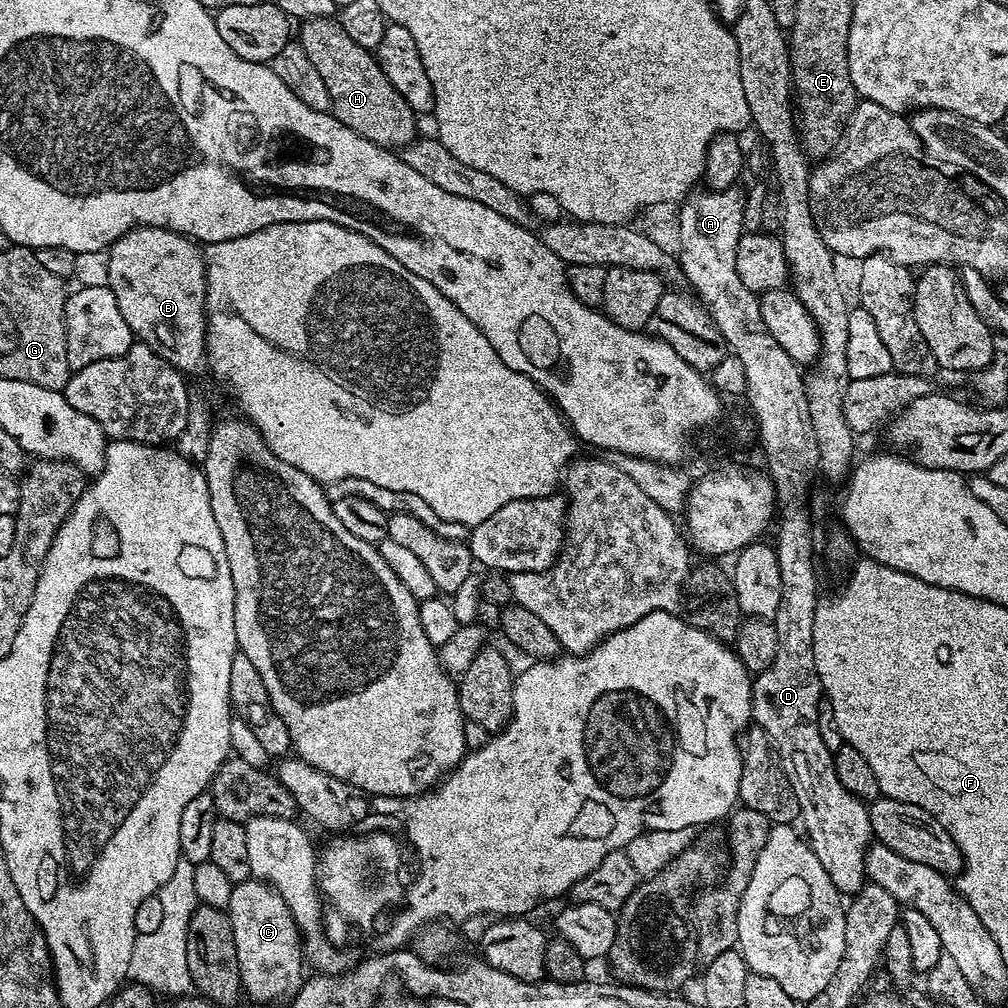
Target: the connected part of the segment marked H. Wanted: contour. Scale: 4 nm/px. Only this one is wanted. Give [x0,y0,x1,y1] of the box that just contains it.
[298,16,417,150]

